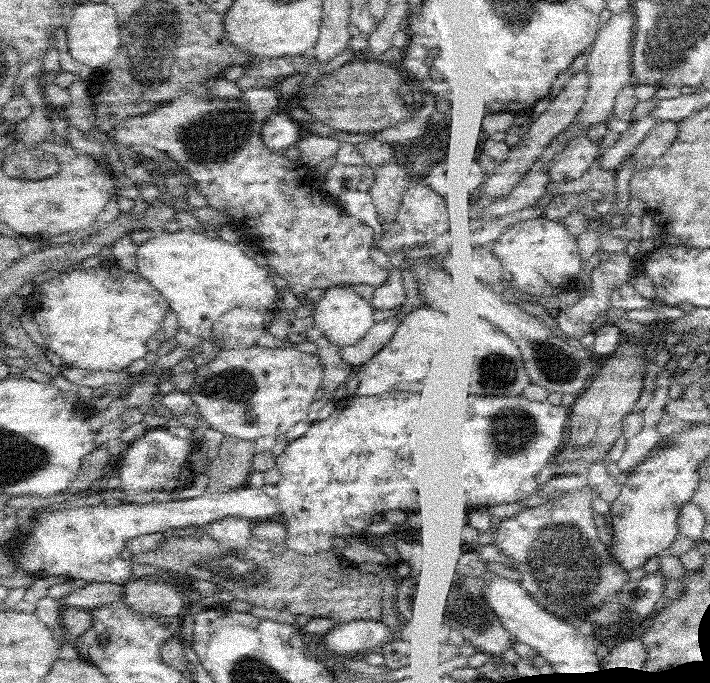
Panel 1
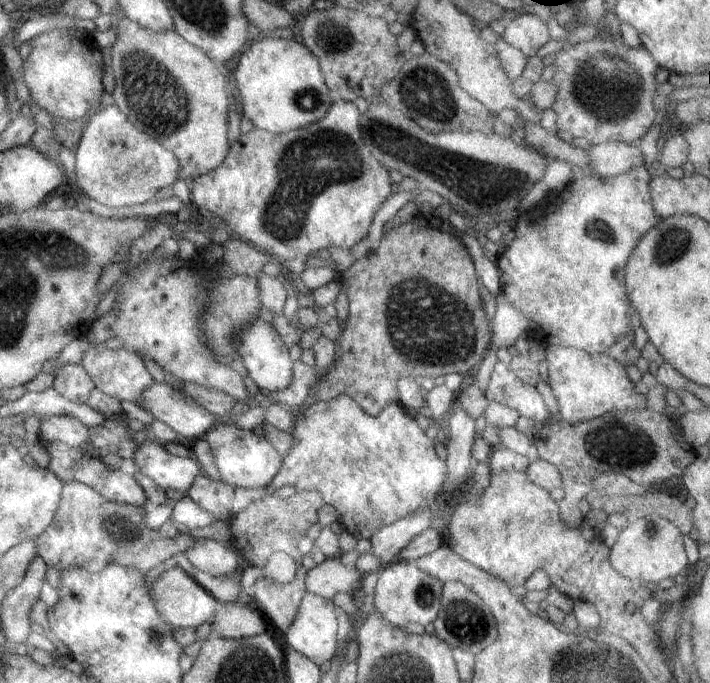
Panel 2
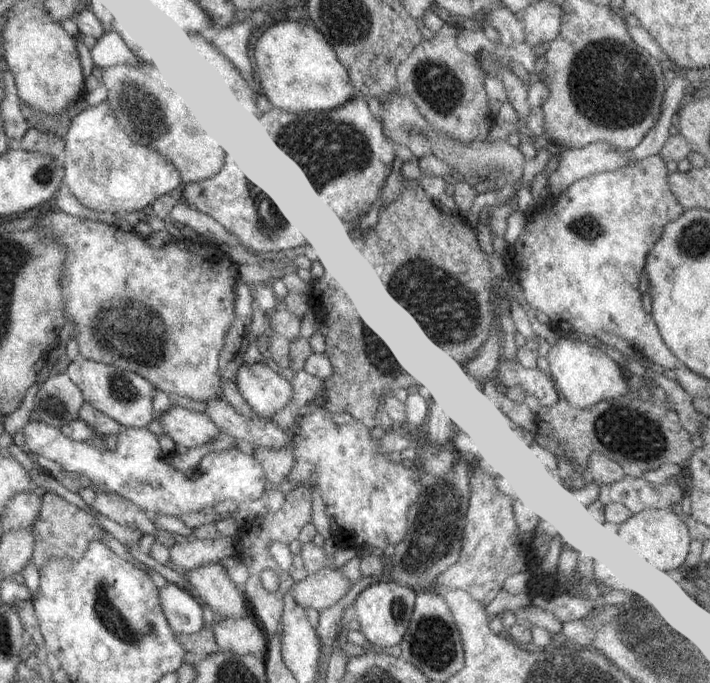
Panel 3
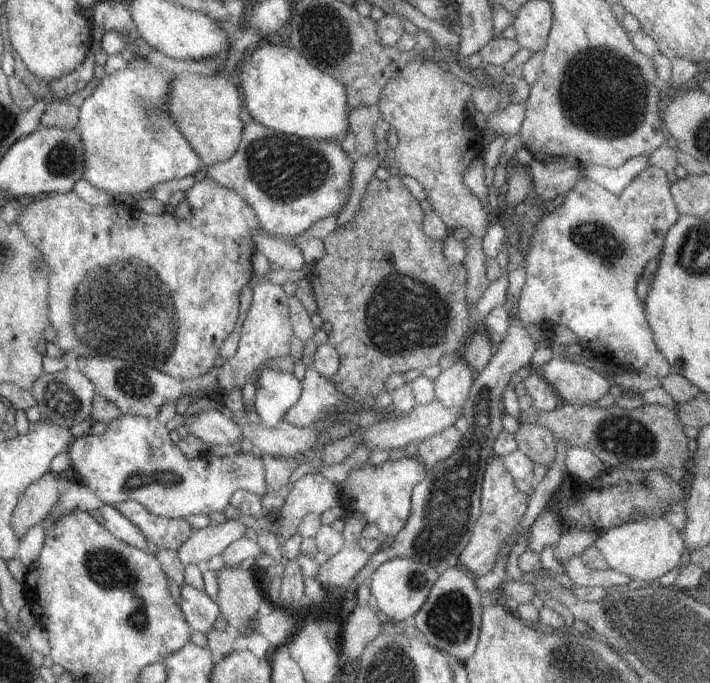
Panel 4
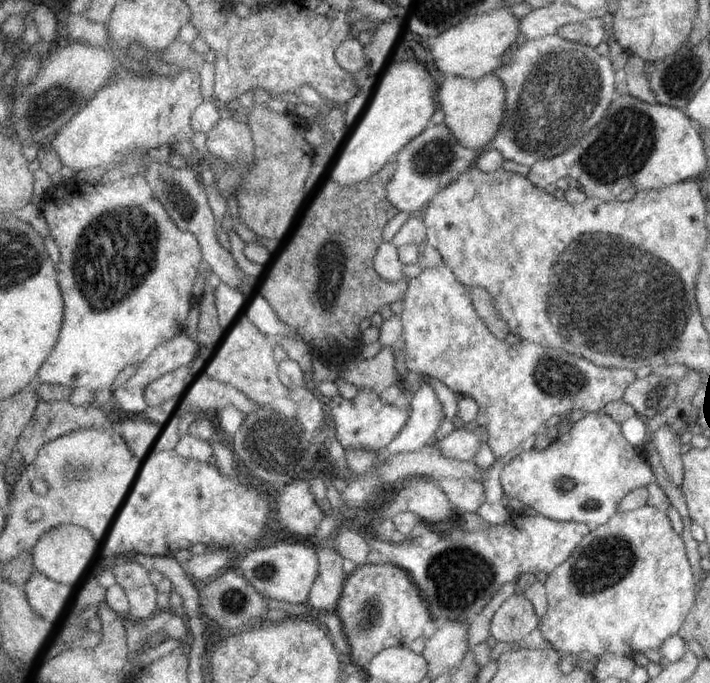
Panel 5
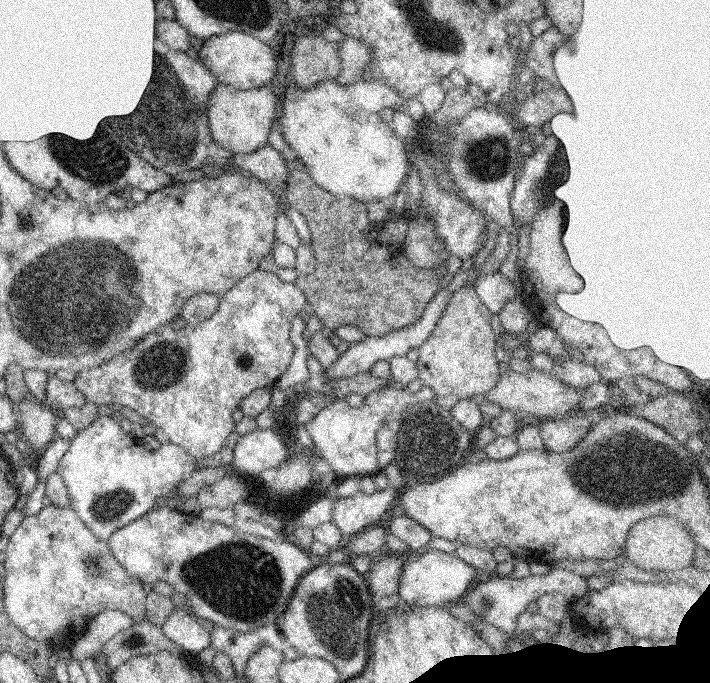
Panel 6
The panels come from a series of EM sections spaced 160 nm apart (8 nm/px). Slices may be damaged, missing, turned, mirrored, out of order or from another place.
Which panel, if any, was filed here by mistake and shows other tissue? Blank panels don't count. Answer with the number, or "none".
1

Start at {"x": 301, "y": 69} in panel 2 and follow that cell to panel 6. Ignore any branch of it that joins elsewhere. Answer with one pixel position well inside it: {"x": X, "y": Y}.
{"x": 336, "y": 130}

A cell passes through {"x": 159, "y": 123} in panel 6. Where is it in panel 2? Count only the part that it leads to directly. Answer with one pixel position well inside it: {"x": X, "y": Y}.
{"x": 116, "y": 163}

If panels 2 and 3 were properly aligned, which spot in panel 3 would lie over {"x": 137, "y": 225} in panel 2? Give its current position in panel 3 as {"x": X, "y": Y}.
{"x": 125, "y": 237}

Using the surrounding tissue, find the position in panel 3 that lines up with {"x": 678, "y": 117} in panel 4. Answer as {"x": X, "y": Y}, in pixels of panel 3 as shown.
{"x": 683, "y": 112}

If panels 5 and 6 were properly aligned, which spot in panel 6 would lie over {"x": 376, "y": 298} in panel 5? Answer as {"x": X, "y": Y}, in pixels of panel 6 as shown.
{"x": 321, "y": 305}

